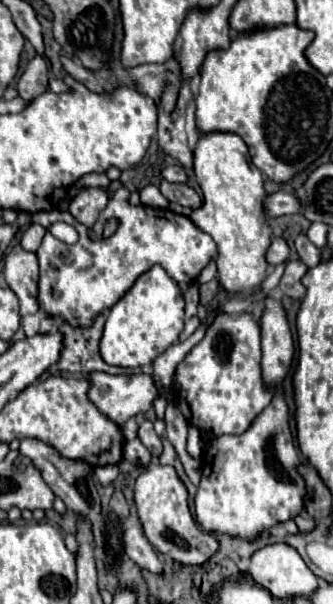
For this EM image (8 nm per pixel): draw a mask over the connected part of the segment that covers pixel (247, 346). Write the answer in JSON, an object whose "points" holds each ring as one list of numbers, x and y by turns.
{"points":[[215,309,215,319,207,327,205,337,177,365,179,409,185,419,199,431,213,437,241,435,251,421,271,403,275,389,267,387,261,375,259,325,253,313,245,311,237,317]]}

